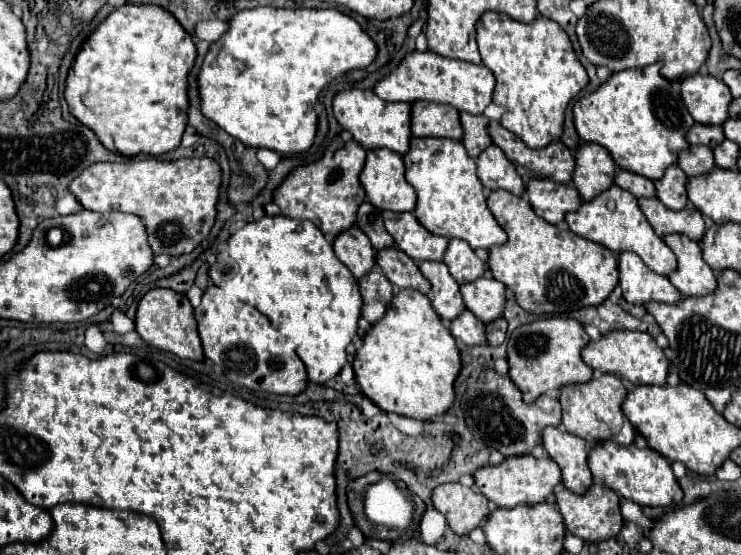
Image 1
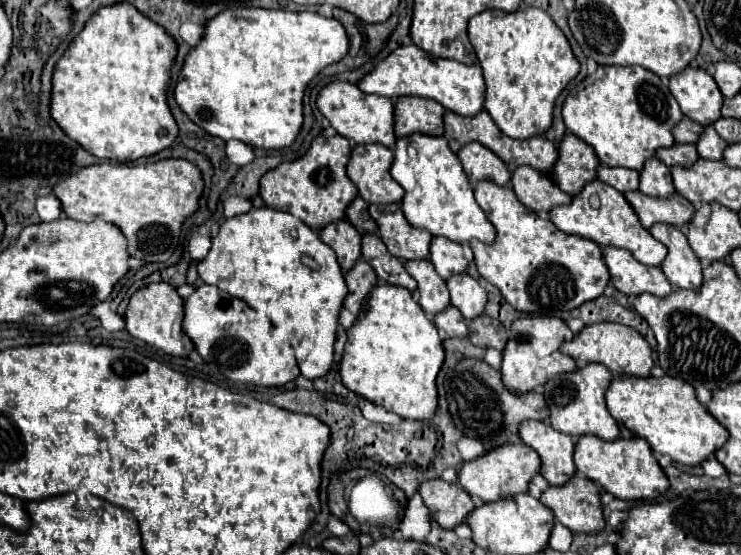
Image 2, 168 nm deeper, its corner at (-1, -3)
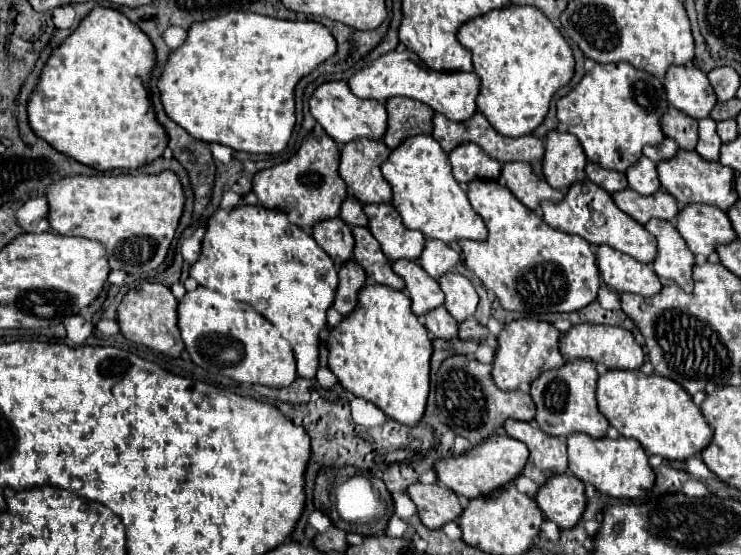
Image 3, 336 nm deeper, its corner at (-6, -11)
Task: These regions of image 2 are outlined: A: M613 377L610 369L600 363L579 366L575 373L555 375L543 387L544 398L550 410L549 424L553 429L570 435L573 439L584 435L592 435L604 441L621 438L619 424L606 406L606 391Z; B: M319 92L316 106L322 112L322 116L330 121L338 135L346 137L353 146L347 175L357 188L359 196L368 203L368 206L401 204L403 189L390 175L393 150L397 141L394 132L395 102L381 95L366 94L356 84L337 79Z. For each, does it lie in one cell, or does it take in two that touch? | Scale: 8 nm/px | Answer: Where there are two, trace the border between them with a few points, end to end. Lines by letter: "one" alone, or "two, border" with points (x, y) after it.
A: one
B: two, border (353, 146), (360, 143), (378, 142), (392, 150)

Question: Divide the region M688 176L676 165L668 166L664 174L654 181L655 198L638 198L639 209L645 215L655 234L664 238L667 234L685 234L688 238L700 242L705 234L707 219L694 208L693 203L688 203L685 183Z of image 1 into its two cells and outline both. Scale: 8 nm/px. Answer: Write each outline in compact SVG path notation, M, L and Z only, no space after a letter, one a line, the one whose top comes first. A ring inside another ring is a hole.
M668 166L664 174L654 181L656 198L671 210L685 208L688 203L685 188L687 178L679 166Z
M656 197L638 198L638 204L655 234L661 238L676 233L700 242L705 234L708 221L693 203L687 203L685 208L677 211L667 208Z

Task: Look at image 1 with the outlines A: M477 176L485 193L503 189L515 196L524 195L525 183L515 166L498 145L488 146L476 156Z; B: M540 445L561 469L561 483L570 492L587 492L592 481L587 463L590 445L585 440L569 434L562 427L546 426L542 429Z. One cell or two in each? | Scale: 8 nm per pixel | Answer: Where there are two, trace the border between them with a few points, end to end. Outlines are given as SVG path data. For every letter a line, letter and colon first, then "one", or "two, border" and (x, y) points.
A: one
B: one

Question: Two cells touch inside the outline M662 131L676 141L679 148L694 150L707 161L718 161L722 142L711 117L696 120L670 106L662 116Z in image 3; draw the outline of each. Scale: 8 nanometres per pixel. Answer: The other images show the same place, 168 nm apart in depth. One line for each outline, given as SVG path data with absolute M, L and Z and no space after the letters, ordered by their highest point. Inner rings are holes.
M670 106L662 116L662 131L676 141L679 148L693 151L698 141L698 120Z
M711 117L698 120L698 141L694 151L707 161L718 161L721 139L716 130L716 122Z

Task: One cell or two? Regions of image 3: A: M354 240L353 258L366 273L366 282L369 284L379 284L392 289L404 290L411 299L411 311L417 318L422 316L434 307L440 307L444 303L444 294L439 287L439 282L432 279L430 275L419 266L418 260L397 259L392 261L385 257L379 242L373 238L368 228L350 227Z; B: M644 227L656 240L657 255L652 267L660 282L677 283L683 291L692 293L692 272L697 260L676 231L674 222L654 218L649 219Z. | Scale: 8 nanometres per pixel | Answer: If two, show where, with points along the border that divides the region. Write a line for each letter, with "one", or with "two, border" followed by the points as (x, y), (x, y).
A: two, border (391, 262), (390, 267), (403, 281), (404, 289)
B: one

